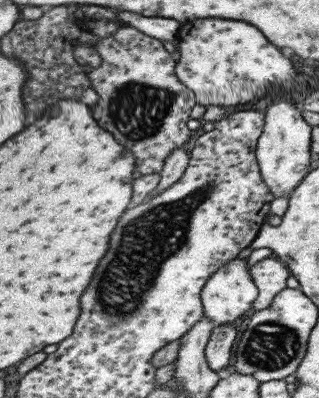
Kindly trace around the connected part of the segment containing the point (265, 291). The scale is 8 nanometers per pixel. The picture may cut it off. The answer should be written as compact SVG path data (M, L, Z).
M274 256L258 261L250 268L252 281L258 288L257 298L252 304L256 311L267 308L273 299L287 288L287 278L292 276L290 270Z

